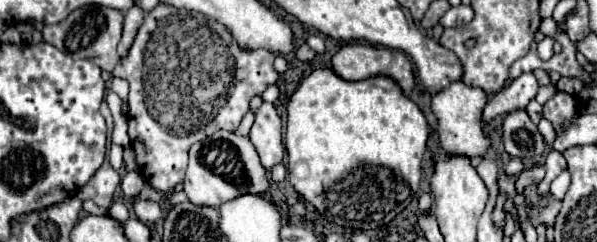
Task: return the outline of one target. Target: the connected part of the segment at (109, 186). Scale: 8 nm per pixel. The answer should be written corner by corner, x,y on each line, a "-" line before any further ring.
109,160
103,162
103,166
89,178
89,182
79,190
81,200
93,200
97,206
109,208
115,188
119,186
121,178
119,174
111,168

